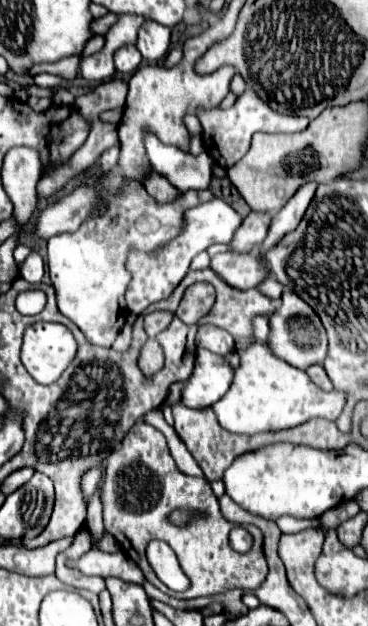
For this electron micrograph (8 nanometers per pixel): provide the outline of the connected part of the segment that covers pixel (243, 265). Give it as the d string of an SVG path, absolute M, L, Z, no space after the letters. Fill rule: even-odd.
M223 252L211 258L211 268L233 288L249 290L257 288L261 282L269 278L267 266L255 258L253 254L237 254L237 252Z

